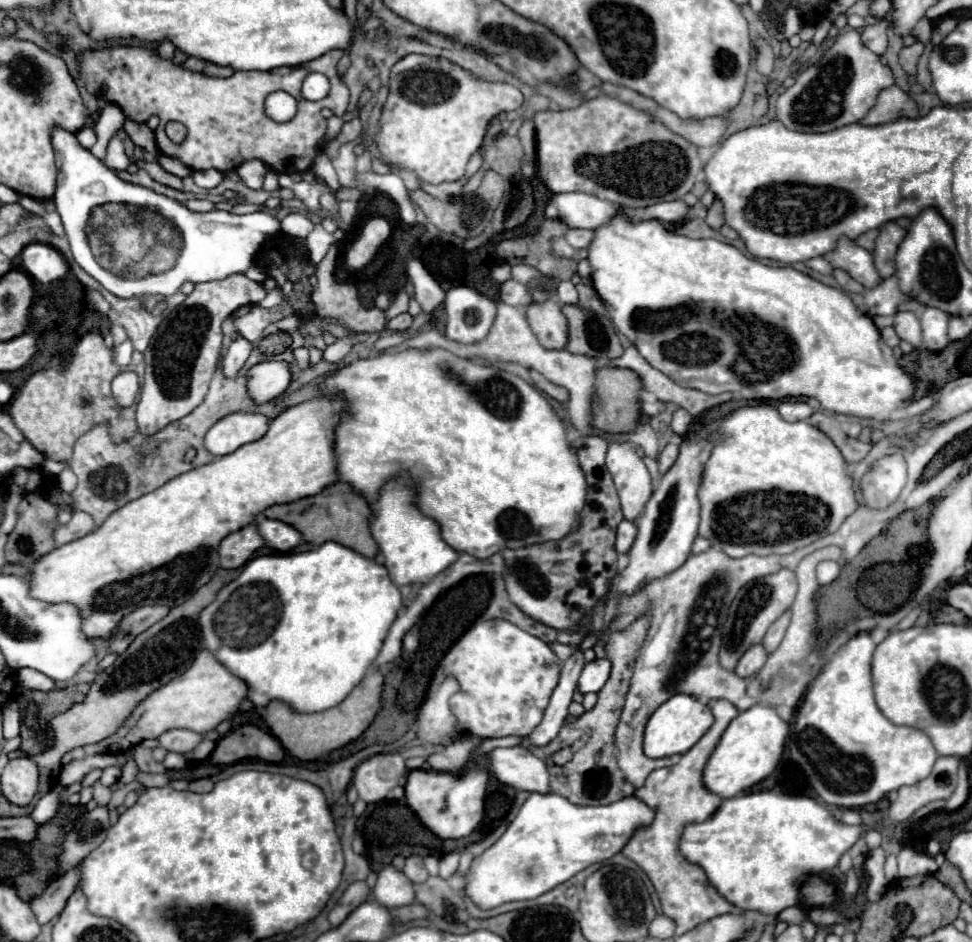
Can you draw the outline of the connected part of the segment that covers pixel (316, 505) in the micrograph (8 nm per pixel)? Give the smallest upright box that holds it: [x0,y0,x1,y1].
[263,482,377,558]

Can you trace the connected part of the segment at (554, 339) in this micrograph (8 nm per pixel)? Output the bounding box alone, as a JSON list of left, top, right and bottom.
[525,298,565,348]

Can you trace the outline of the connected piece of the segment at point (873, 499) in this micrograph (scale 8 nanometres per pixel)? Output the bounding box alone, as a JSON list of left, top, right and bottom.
[861,456,907,508]

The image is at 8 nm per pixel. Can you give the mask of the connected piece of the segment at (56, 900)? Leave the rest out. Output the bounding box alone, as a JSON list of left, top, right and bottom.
[31,866,81,924]

